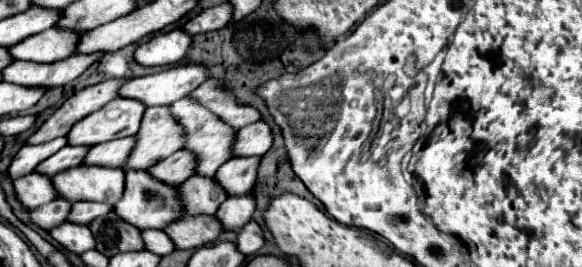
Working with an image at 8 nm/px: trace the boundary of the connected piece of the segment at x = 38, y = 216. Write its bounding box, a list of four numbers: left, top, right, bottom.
[31,198,73,230]

